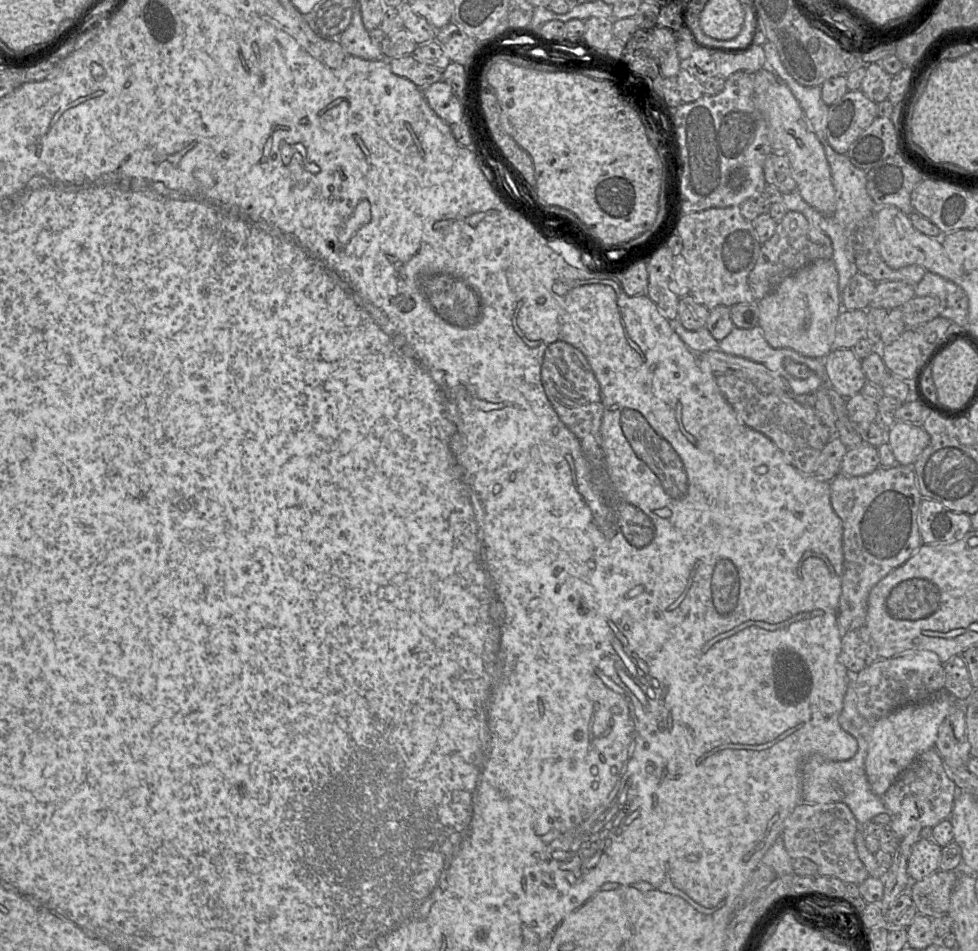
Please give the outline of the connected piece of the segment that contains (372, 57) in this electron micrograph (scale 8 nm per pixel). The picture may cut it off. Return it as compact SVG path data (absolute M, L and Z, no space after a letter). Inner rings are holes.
M356 2L353 21L341 35L338 43L348 56L368 61L386 60L371 33L365 28Z

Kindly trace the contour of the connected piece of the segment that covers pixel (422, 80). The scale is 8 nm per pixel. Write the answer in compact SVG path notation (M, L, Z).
M413 57L388 60L391 71L402 78L415 84L417 87L426 88L436 82L443 81L443 71L424 65Z

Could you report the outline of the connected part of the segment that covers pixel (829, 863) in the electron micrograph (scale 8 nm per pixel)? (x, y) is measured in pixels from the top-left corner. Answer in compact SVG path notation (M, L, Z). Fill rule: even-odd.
M799 803L783 821L780 838L791 858L813 861L819 868L819 875L859 885L871 876L860 860L855 845L860 828L854 814L844 803Z

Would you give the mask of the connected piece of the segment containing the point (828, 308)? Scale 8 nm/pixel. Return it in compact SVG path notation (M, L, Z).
M817 260L783 280L757 302L759 325L765 340L773 348L786 348L810 358L824 359L834 348L833 324L843 310L839 276L831 260Z

